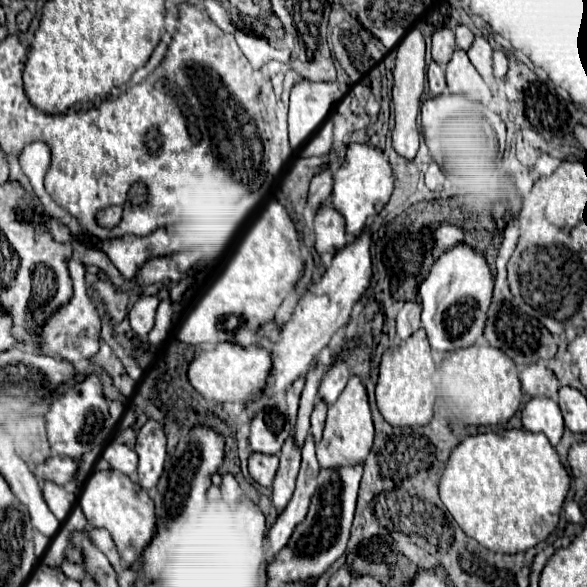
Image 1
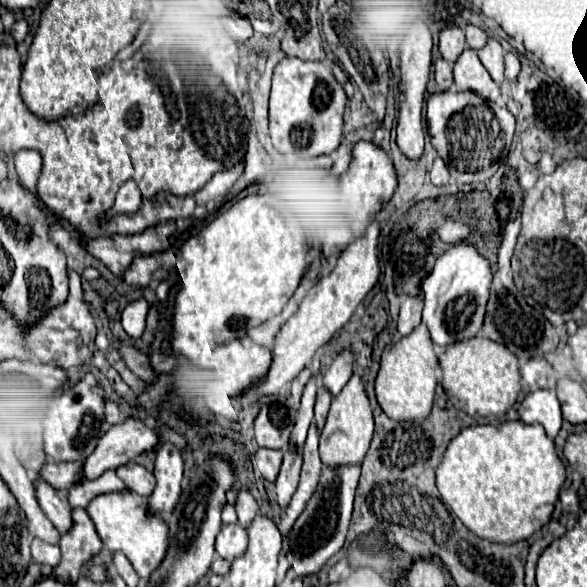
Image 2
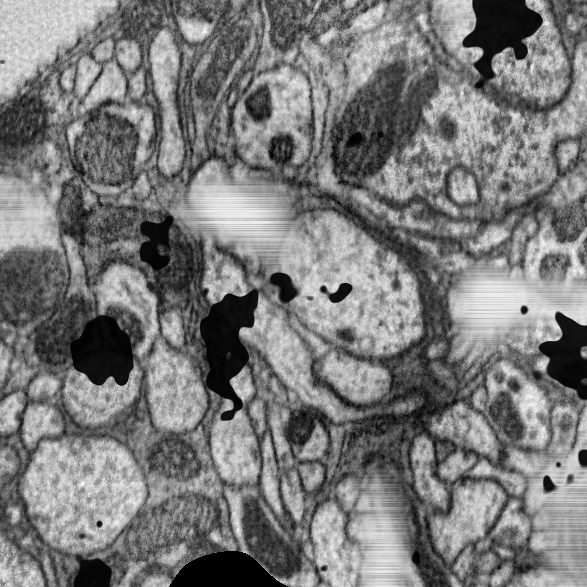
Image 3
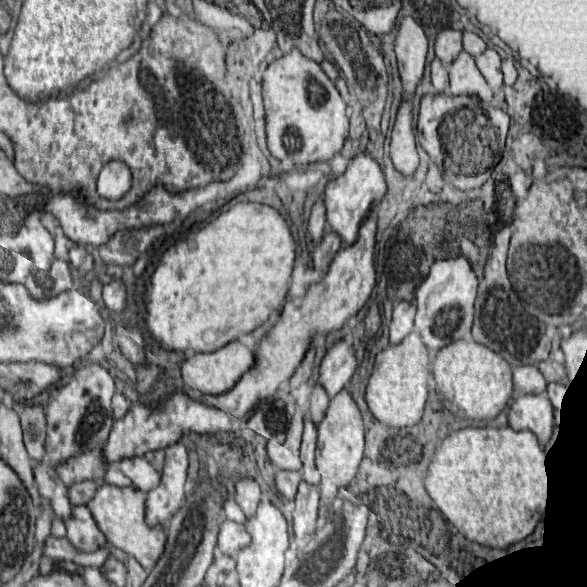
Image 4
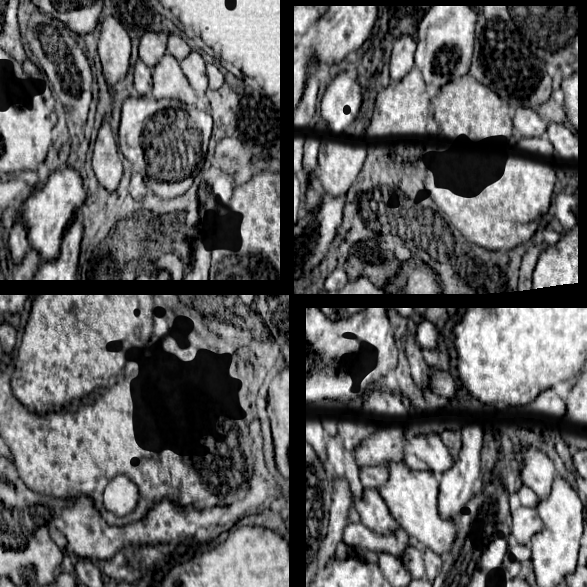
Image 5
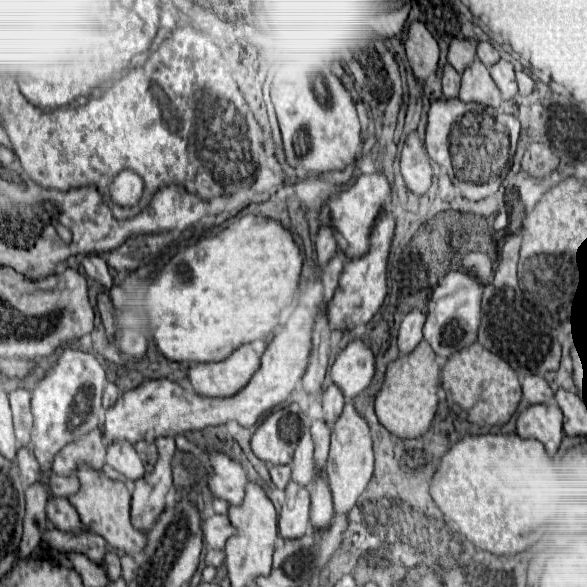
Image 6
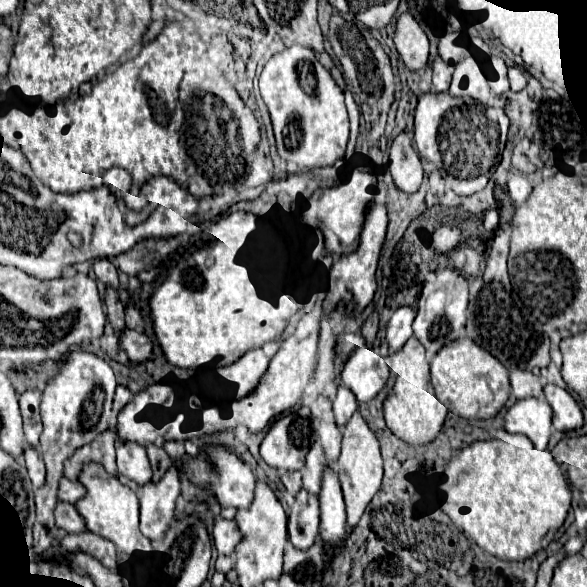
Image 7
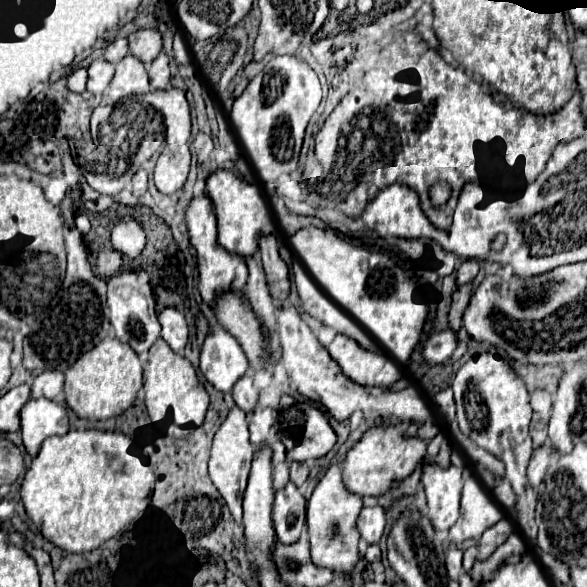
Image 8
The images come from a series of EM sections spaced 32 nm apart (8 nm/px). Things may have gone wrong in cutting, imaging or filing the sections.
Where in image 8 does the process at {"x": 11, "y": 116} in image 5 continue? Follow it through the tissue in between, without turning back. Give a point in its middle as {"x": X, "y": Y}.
{"x": 262, "y": 137}

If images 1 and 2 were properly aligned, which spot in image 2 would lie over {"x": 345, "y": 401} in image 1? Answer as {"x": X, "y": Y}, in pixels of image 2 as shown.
{"x": 347, "y": 394}

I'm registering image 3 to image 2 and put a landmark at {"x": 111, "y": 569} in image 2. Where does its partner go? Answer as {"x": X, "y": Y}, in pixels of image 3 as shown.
{"x": 480, "y": 557}

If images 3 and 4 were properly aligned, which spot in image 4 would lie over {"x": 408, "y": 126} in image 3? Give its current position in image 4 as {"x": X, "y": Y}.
{"x": 167, "y": 118}

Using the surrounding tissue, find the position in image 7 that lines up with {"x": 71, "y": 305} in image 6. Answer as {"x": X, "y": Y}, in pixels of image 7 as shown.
{"x": 81, "y": 310}

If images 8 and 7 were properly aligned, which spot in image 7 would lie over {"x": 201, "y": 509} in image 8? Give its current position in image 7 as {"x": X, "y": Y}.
{"x": 389, "y": 517}

